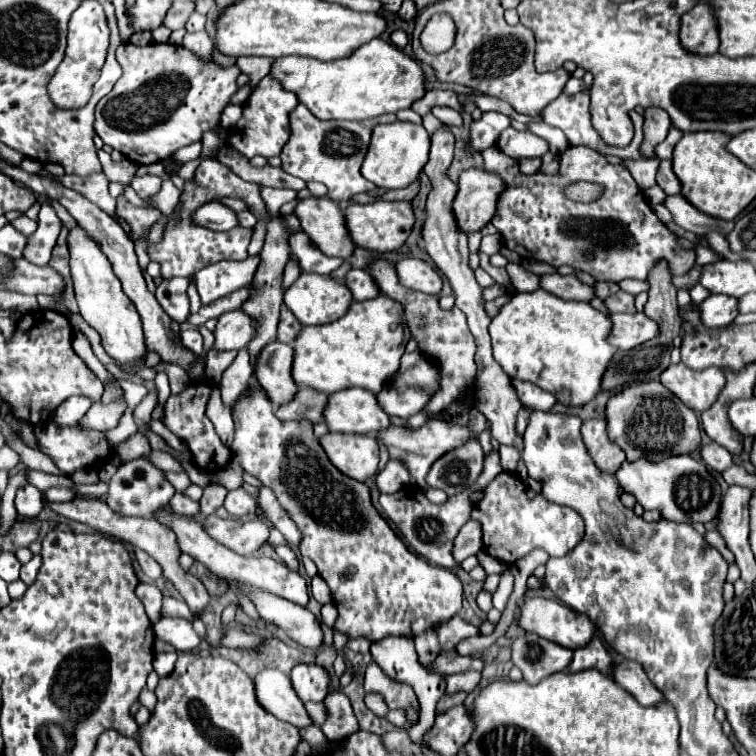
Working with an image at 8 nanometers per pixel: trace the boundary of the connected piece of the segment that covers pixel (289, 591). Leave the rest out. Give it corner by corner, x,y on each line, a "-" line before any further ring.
169,504
153,510
153,518
171,528
177,536
177,544
179,544
179,550
193,556
197,562
201,562
203,566
207,566
209,570
213,570
217,576
223,576
223,578
237,578
237,580
243,580
243,582
249,582
253,586
261,586
261,590
269,590
273,594
281,594
281,598
285,600
291,600
299,606
307,606
309,602
309,592
307,592
307,584
305,584
305,578
299,574
299,572
293,572
289,570
283,562
277,562
273,558
255,558
255,556
239,556
239,554
233,554
233,550
227,550
225,546
221,546
219,542
215,542
207,532
205,528
201,526
201,522
195,522
187,516
181,516
181,514
175,514
171,510

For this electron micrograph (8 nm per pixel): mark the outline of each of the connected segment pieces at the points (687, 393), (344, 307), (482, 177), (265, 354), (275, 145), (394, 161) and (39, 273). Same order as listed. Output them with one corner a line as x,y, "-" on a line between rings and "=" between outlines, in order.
679,362
661,372
661,384
671,390
685,406
695,412
703,412
717,400
721,386
725,384
725,376
715,366
705,370
691,370
=
301,272
297,282
285,292
285,304
303,326
319,326
319,324
335,322
347,314
351,302
353,302
353,294
347,288
347,284
337,282
331,276
323,276
323,274
=
469,168
459,176
459,192
453,202
457,222
465,232
481,230
495,214
497,198
505,192
507,184
499,174
485,168
=
273,342
261,350
255,366
257,380
261,380
263,390
267,392
273,406
283,406
291,402
297,394
297,384
291,376
293,366
293,346
=
265,76
257,90
251,94
251,98
245,104
243,110
243,118
241,122
237,122
235,130
229,134
227,144
231,148
235,148
239,154
243,154
245,158
253,158
257,156
279,156
281,148
285,146
285,142
289,140
291,128
289,128
289,112
297,106
297,96
289,94
285,90
281,90
281,86
277,86
277,82
269,82
269,76
=
401,120
391,122
391,124
379,124
373,128
373,138
371,138
361,174
367,180
371,180
375,186
385,188
385,190
405,188
417,180
419,172
427,164
429,146
431,146
431,138
421,124
401,122
=
25,258
15,260
15,272
11,278
5,280
7,288
13,288
21,294
47,294
55,298
53,310
59,314
69,314
67,308
61,304
65,296
65,282
59,272
55,272
51,266
35,266
27,262

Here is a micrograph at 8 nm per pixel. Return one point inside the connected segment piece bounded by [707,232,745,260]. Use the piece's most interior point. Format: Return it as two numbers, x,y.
717,241

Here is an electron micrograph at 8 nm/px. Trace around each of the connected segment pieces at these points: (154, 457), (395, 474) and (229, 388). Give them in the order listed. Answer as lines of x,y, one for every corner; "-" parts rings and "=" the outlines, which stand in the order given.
151,450
147,460
149,460
149,462
155,462
155,466
161,468
161,470
173,470
173,472
175,472
175,470
183,470
183,468
179,466
179,462
177,462
171,454
161,452
161,450
=
389,460
387,466
377,474
375,482
381,494
395,494
397,490
409,486
409,472
405,466
401,466
401,462
=
243,348
237,358
233,360
233,364
225,370
219,388
223,394
223,402
225,404
235,404
235,400
239,398
239,394
247,388
249,384
249,354

